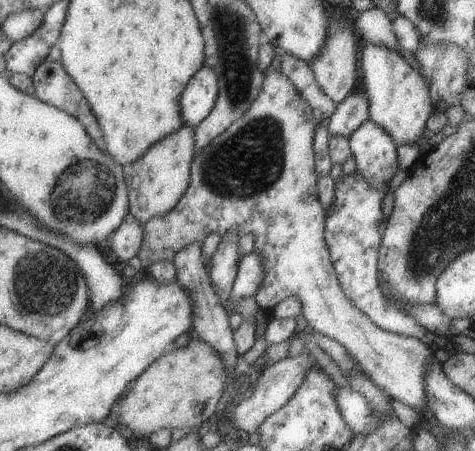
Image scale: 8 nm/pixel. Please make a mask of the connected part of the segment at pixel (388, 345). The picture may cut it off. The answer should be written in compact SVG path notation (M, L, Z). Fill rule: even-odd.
M267 68L263 87L251 108L193 158L189 188L185 190L179 203L165 216L151 218L143 225L143 243L138 257L143 269L148 270L157 260L173 261L179 250L183 250L191 242L203 243L211 233L217 233L221 237L228 233L242 236L252 234L255 237L254 250L257 250L265 264L263 284L255 294L259 308L268 312L283 300L297 296L302 303L301 323L339 342L359 362L363 372L393 399L411 407L423 418L433 419L427 406L429 400L425 378L431 362L437 360L434 351L414 337L391 333L375 326L347 299L340 286L326 244L326 212L318 196L319 176L315 170L314 152L317 128L318 122L315 121L309 104L300 96L291 80L285 78L285 74L281 74L279 69Z

